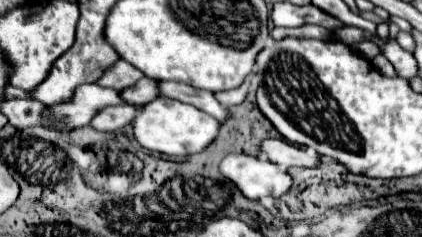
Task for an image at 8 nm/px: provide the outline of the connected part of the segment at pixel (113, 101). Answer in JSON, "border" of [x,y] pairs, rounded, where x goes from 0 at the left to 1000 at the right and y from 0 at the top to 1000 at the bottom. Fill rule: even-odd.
{"border":[[[227,350],[199,359],[180,376],[180,418],[171,435],[152,435],[142,451],[114,451],[123,477],[123,502],[133,511],[128,544],[171,553],[180,536],[199,536],[213,519],[213,502],[261,443],[294,443],[284,384],[237,367]]]}

